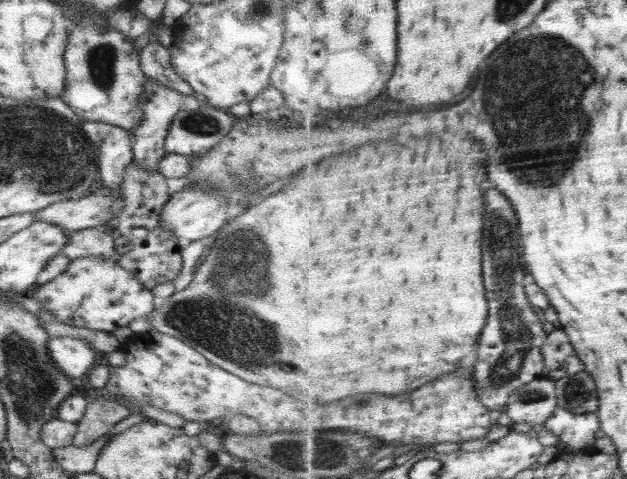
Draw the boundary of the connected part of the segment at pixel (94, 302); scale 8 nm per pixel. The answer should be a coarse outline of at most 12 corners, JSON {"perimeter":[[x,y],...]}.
{"perimeter":[[70,260],[28,294],[59,322],[105,332],[154,296],[117,261]]}

